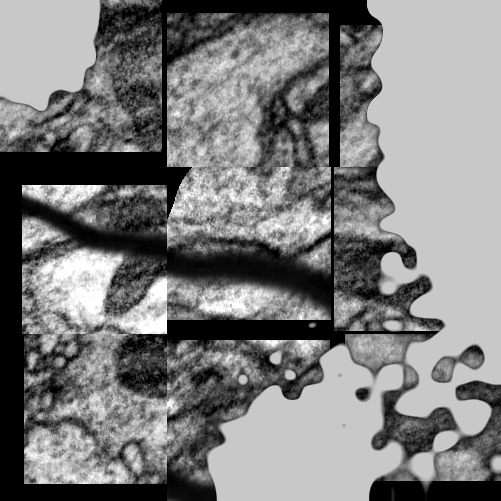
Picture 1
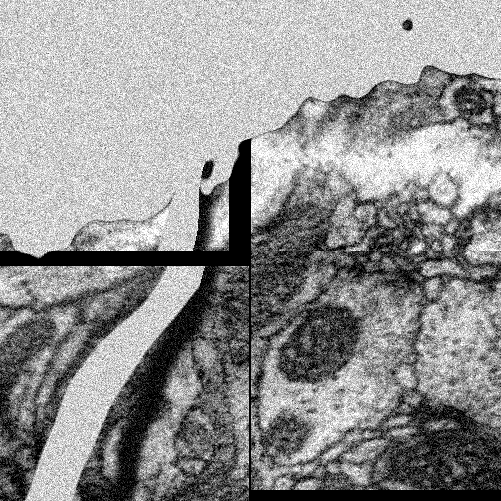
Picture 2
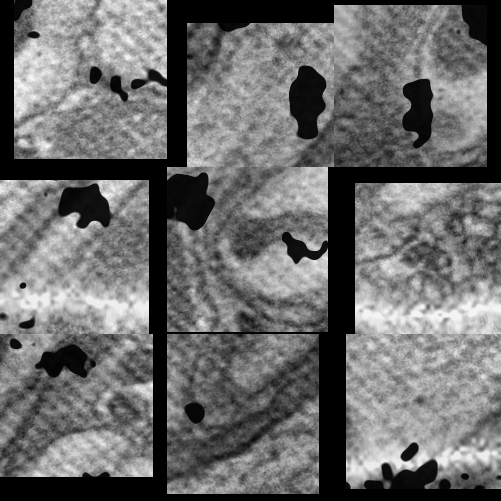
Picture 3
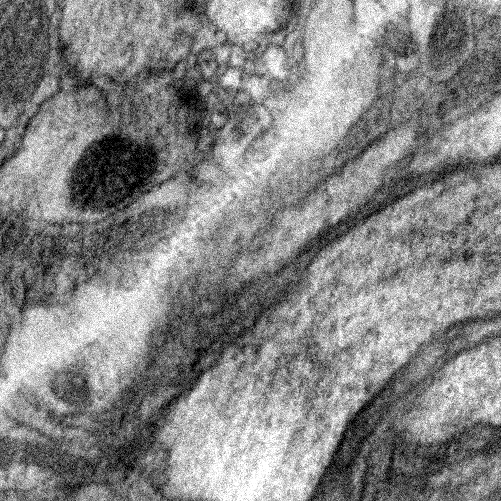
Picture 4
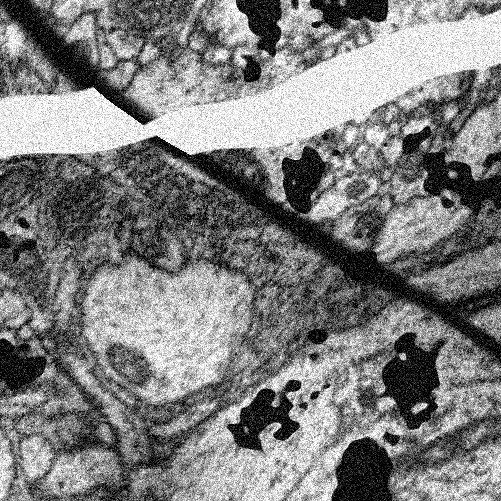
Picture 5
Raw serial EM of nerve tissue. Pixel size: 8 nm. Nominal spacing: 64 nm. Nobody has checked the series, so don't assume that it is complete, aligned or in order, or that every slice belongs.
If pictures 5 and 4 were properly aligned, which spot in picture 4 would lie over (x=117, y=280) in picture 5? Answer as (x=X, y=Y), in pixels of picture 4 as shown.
(x=25, y=338)

